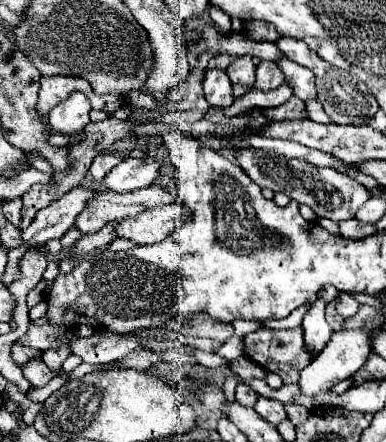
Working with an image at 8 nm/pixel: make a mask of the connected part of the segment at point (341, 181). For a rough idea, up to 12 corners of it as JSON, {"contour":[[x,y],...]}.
{"contour":[[240,150],[260,186],[334,222],[370,192],[334,168]]}

